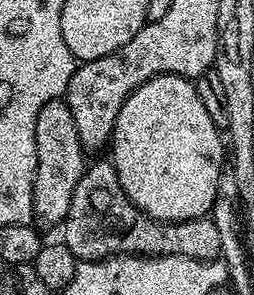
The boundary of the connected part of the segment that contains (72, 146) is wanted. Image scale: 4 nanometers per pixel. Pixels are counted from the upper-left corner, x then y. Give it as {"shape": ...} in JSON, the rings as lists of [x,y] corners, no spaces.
{"shape":[[[51,100],[39,108],[39,116],[35,120],[35,152],[37,160],[32,196],[34,219],[45,226],[62,225],[70,208],[75,185],[84,174],[87,157],[75,128],[75,120],[71,120],[71,110],[64,100]]]}

